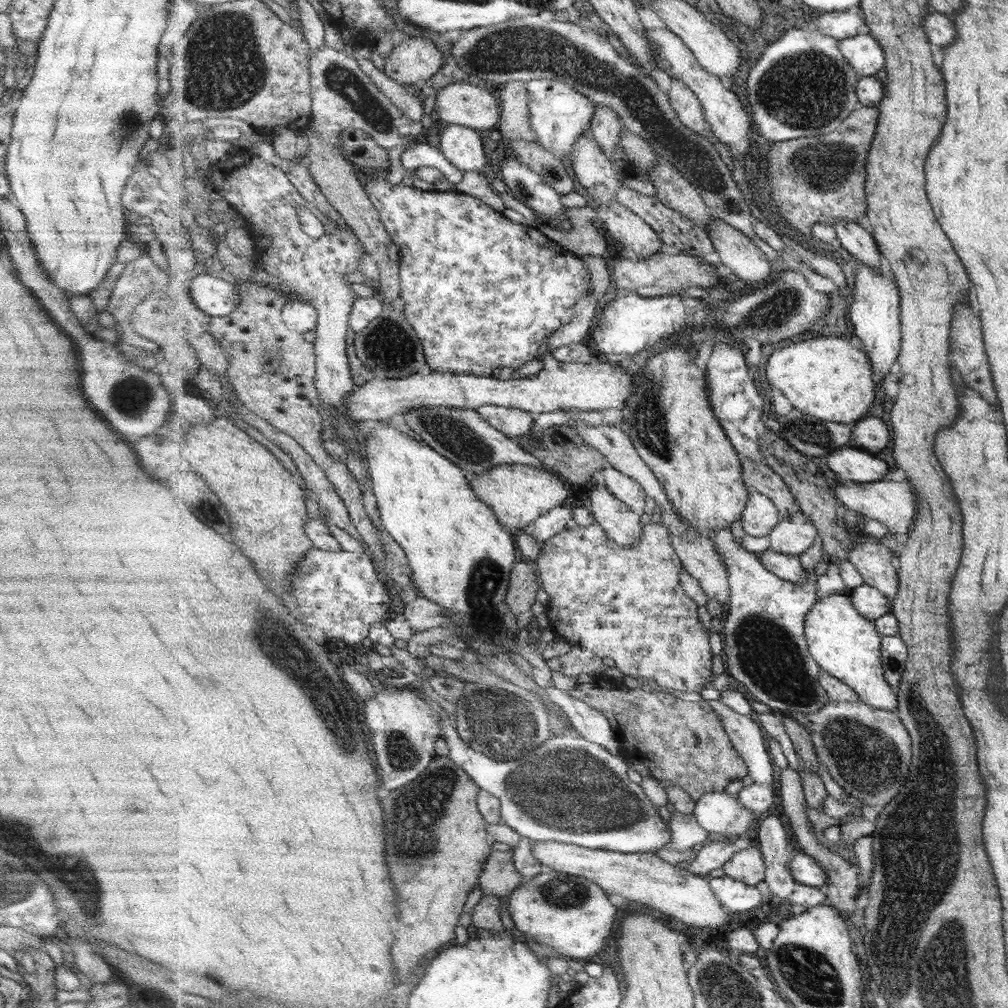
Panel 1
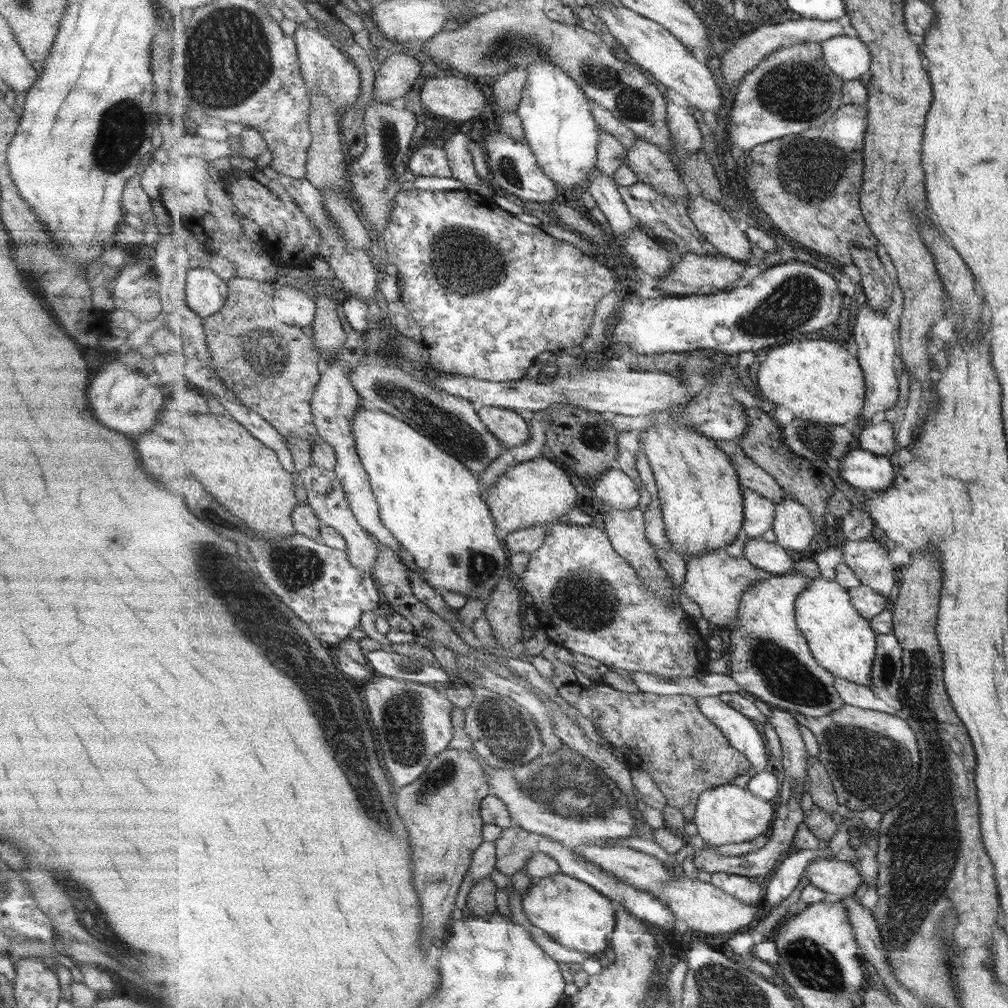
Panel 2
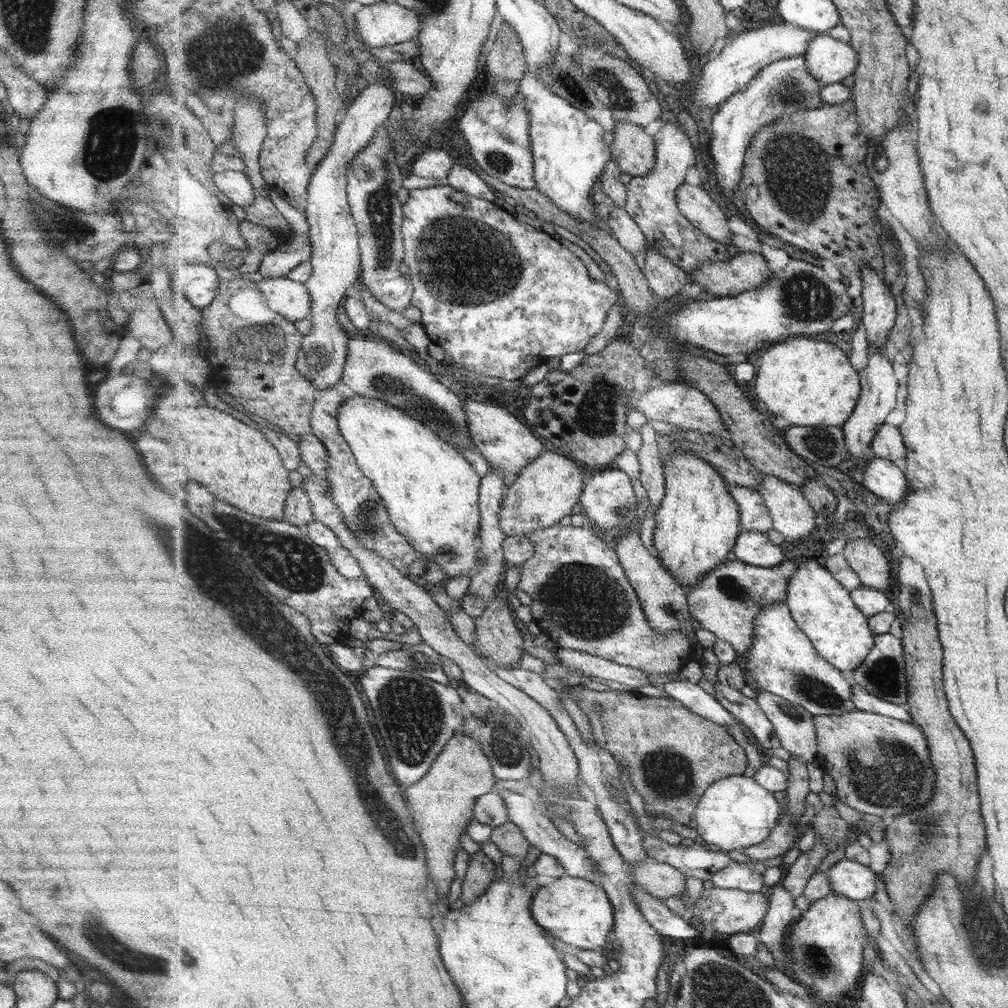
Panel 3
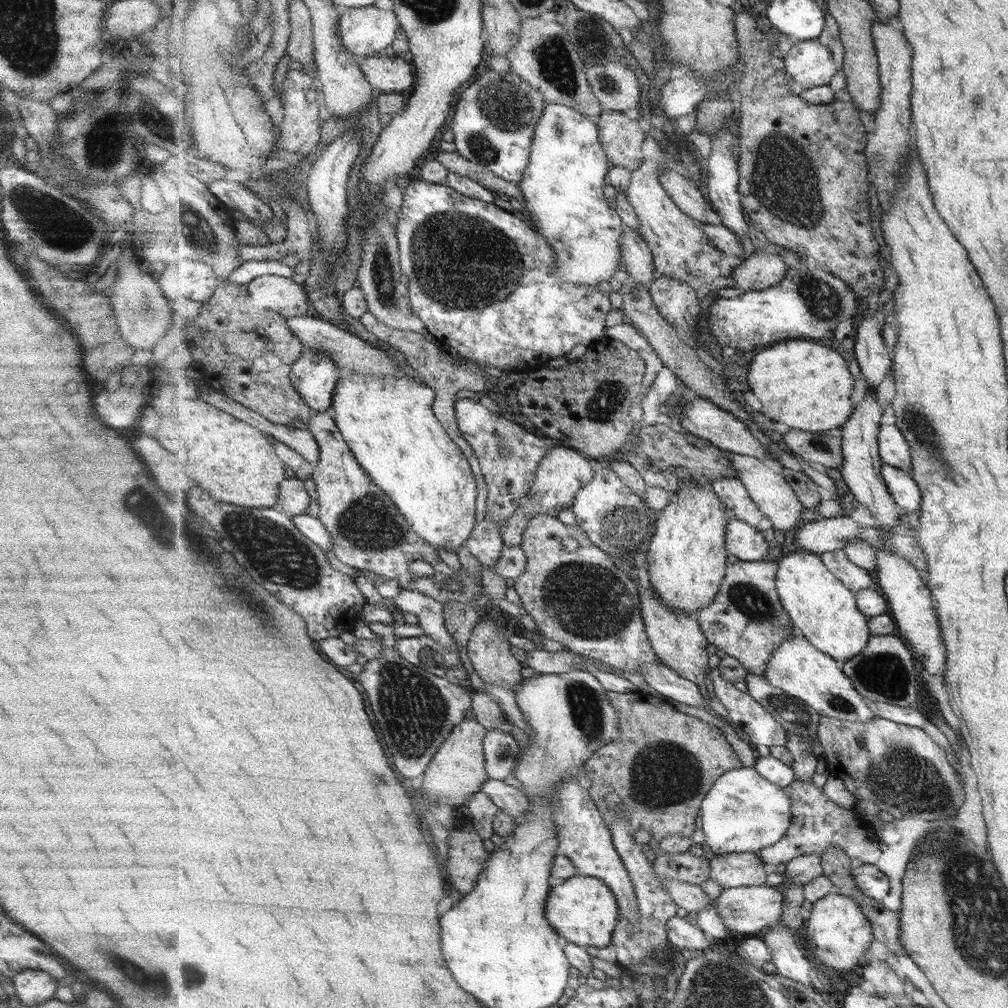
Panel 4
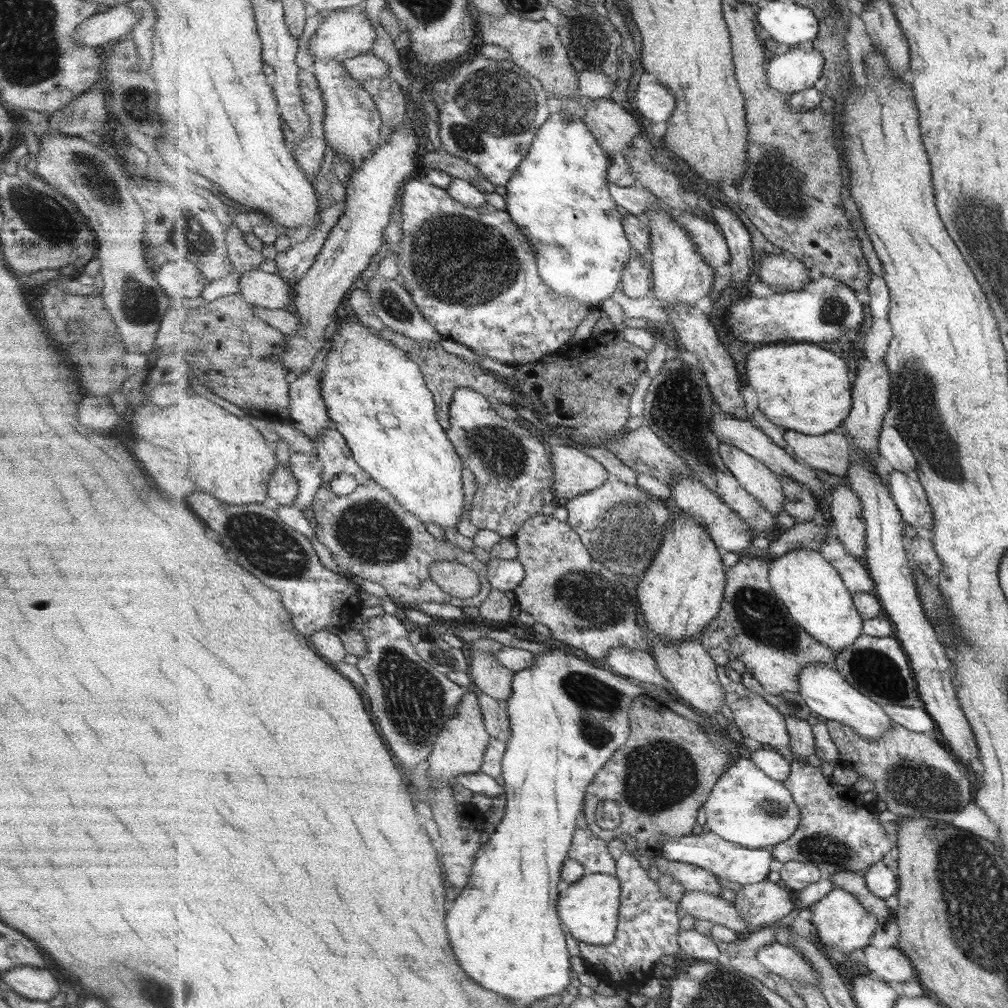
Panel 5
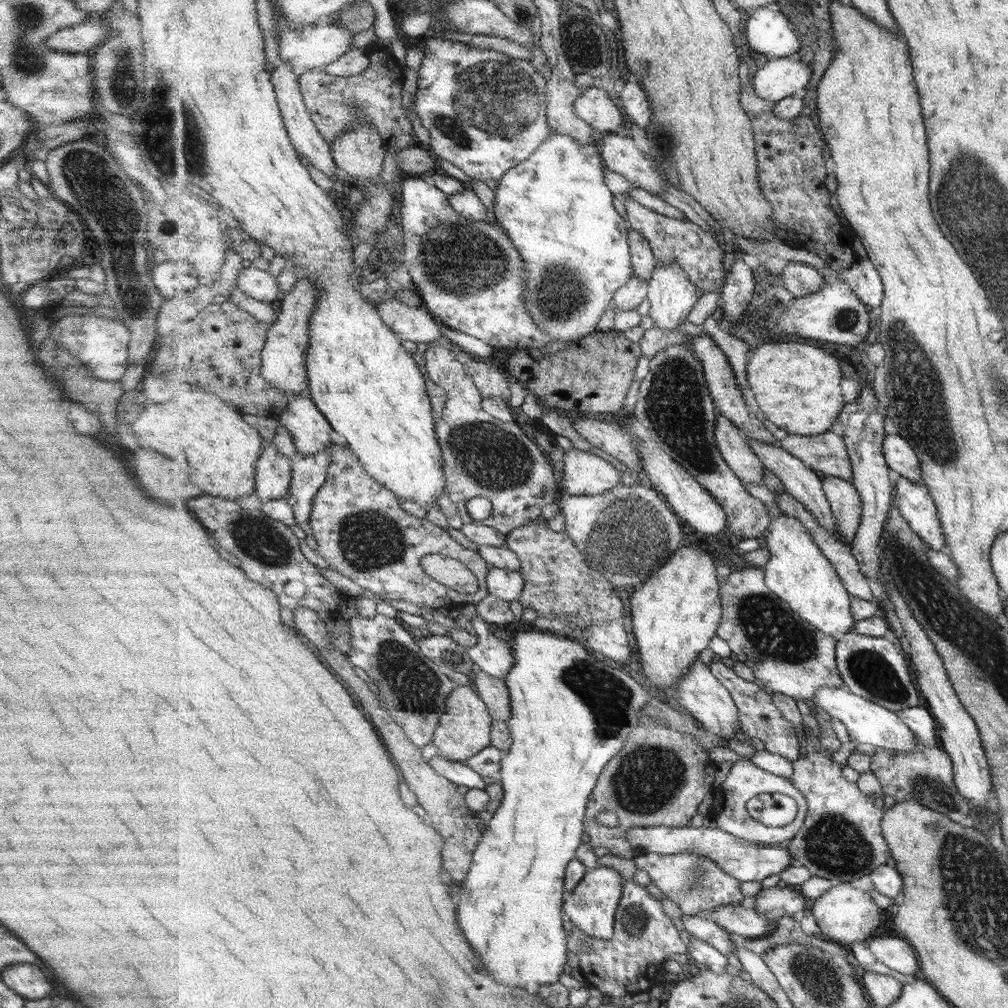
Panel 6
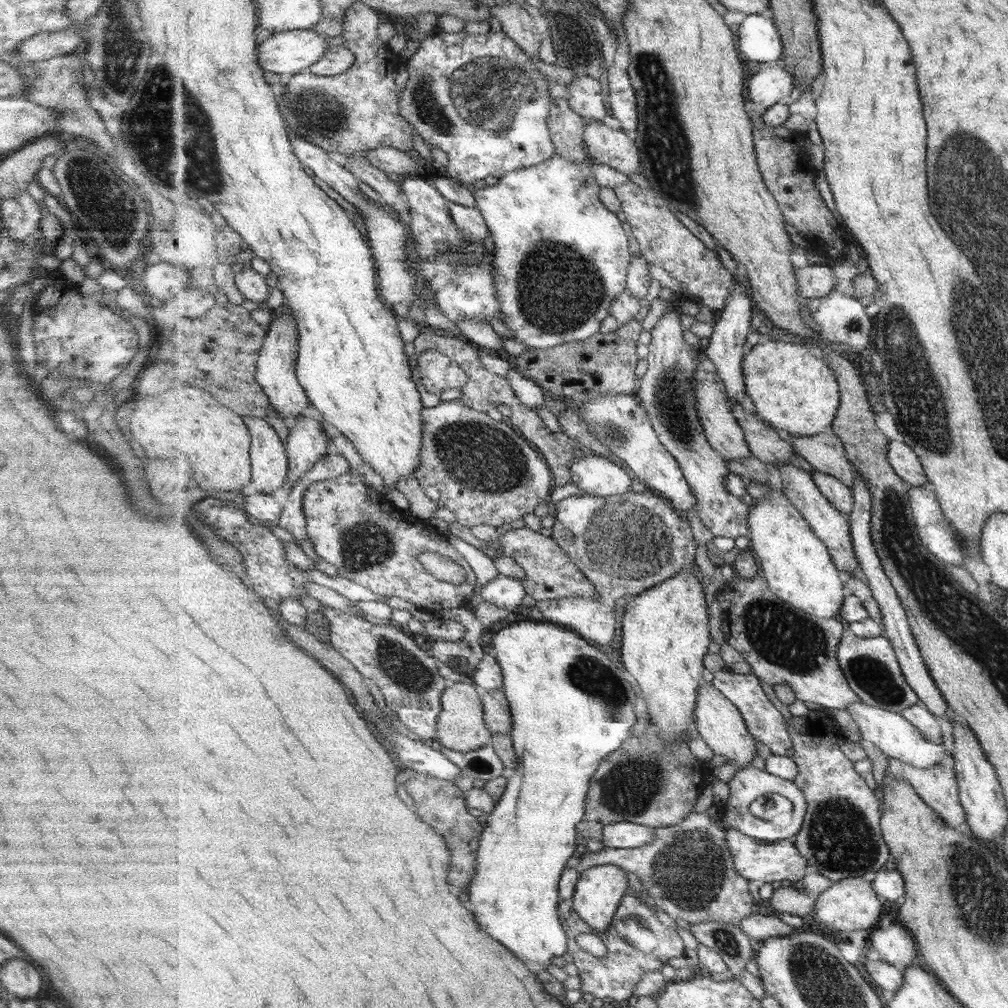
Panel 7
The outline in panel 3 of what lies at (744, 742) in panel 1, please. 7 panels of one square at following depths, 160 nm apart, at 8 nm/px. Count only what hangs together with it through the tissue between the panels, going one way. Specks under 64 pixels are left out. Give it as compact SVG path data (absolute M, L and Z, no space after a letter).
M686 679L673 680L667 682L660 687L667 695L672 696L675 700L682 702L687 708L690 708L695 714L706 718L707 720L715 721L717 724L724 727L741 722L735 718L714 695L705 692L699 684L693 684Z

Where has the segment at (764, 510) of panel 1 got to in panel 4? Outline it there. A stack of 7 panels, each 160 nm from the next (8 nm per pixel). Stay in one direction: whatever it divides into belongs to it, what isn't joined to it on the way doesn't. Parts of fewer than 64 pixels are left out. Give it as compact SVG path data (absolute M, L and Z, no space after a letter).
M739 477L717 479L711 482L711 485L723 501L729 519L739 517L739 520L747 521L747 524L751 524L761 531L774 528L774 522L751 498L750 492Z

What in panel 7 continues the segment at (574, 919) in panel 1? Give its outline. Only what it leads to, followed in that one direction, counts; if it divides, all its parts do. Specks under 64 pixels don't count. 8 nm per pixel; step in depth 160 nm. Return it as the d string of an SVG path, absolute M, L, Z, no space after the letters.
M601 865L587 869L581 873L576 884L572 906L585 922L587 930L598 932L609 930L614 922L618 908L622 906L622 898L627 894L629 878L624 868L615 865Z

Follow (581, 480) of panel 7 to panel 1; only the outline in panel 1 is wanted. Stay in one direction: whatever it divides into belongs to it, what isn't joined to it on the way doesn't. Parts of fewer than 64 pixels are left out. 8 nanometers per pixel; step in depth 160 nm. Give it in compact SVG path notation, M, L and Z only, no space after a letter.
M504 464L481 474L471 474L467 470L464 472L470 478L479 500L490 504L495 516L502 521L502 525L511 530L524 529L535 519L545 516L550 510L567 505L571 496L570 482L547 467Z

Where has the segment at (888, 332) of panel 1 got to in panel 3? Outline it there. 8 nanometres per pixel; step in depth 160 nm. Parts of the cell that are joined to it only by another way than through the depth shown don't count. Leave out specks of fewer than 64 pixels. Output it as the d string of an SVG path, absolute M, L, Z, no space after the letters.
M870 346L867 349L868 363L865 370L861 370L862 377L862 394L859 397L854 413L851 415L851 420L842 426L845 436L846 445L849 449L852 460L856 460L856 468L866 468L870 463L867 458L867 452L871 452L871 442L877 436L877 430L885 424L887 416L895 410L897 406L897 392L899 392L899 382L895 377L895 370L893 364L887 359L887 354L891 348L876 348Z

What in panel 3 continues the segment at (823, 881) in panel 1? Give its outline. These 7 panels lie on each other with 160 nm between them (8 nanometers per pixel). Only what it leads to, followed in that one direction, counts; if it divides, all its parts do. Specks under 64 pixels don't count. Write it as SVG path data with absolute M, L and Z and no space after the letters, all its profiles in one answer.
M847 858L835 863L826 873L835 894L848 896L856 901L873 898L879 888L877 884L881 878L869 866Z

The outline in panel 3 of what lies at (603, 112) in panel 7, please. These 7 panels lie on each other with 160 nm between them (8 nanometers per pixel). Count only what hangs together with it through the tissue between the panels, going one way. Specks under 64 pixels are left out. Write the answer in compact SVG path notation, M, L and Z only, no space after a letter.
M617 121L611 147L612 158L622 172L642 177L652 173L656 161L654 136L649 136L645 128L629 122Z

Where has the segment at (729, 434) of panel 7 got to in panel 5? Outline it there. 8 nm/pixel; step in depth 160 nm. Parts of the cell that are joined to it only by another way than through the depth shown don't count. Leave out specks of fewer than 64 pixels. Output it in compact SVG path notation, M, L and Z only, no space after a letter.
M722 442L720 452L727 468L730 468L747 492L756 496L776 516L783 512L788 498L783 490L782 475L732 444Z

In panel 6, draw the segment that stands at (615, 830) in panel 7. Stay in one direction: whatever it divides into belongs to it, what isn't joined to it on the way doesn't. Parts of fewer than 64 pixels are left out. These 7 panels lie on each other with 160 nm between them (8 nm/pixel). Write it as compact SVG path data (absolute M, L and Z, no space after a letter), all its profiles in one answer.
M718 826L711 827L641 827L630 828L628 841L635 848L643 848L650 853L662 855L679 854L687 851L713 859L719 863L731 876L743 882L761 882L769 876L781 874L790 866L797 863L796 858L789 849L777 845L766 845L732 835Z

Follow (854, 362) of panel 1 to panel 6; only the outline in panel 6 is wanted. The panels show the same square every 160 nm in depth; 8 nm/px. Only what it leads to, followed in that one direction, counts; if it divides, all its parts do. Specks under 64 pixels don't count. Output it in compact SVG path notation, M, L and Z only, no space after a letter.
M769 342L753 352L747 372L763 414L788 434L821 435L831 430L843 410L843 372L839 360L823 348L801 342Z

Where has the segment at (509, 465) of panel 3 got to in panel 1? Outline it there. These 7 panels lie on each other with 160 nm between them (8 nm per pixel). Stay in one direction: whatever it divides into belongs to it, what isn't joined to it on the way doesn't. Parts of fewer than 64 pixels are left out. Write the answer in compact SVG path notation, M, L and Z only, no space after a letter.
M486 404L476 411L498 428L503 434L519 444L522 436L528 436L534 427L534 413L521 410L520 408L507 408Z

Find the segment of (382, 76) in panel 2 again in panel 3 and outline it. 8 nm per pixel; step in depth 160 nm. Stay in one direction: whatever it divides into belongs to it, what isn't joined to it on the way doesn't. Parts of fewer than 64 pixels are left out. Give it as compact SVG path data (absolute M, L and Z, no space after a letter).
M387 80L385 84L381 84L381 82L374 83L372 85L367 86L364 90L359 94L355 100L352 102L352 105L344 112L343 119L339 124L339 128L337 128L337 138L335 138L335 144L330 148L330 151L327 153L327 156L318 164L317 168L314 168L315 171L312 174L310 184L308 186L308 192L305 202L306 208L306 218L308 219L308 223L310 224L310 231L309 231L309 238L312 244L312 255L310 258L310 266L313 268L313 273L311 277L305 282L308 288L310 289L310 295L313 297L313 307L312 311L310 312L309 318L313 321L314 327L313 330L305 336L303 340L303 348L302 351L299 353L299 360L296 364L296 367L299 369L299 372L302 373L303 376L306 376L309 380L312 380L312 383L315 385L317 390L325 390L326 388L331 388L338 383L342 382L342 378L345 375L345 368L347 357L349 354L349 336L345 330L341 329L339 326L339 320L337 319L337 308L341 306L339 302L343 302L347 296L349 295L349 291L352 287L356 286L359 283L360 278L360 266L362 263L362 252L360 251L360 244L359 244L359 232L357 232L357 226L355 226L355 218L351 215L351 208L349 208L349 200L347 200L347 167L351 164L351 160L355 158L365 146L369 146L371 141L373 140L373 136L380 131L383 126L387 124L389 114L393 111L393 106L395 106L395 97L397 97L397 91L393 89L391 86L387 86Z

